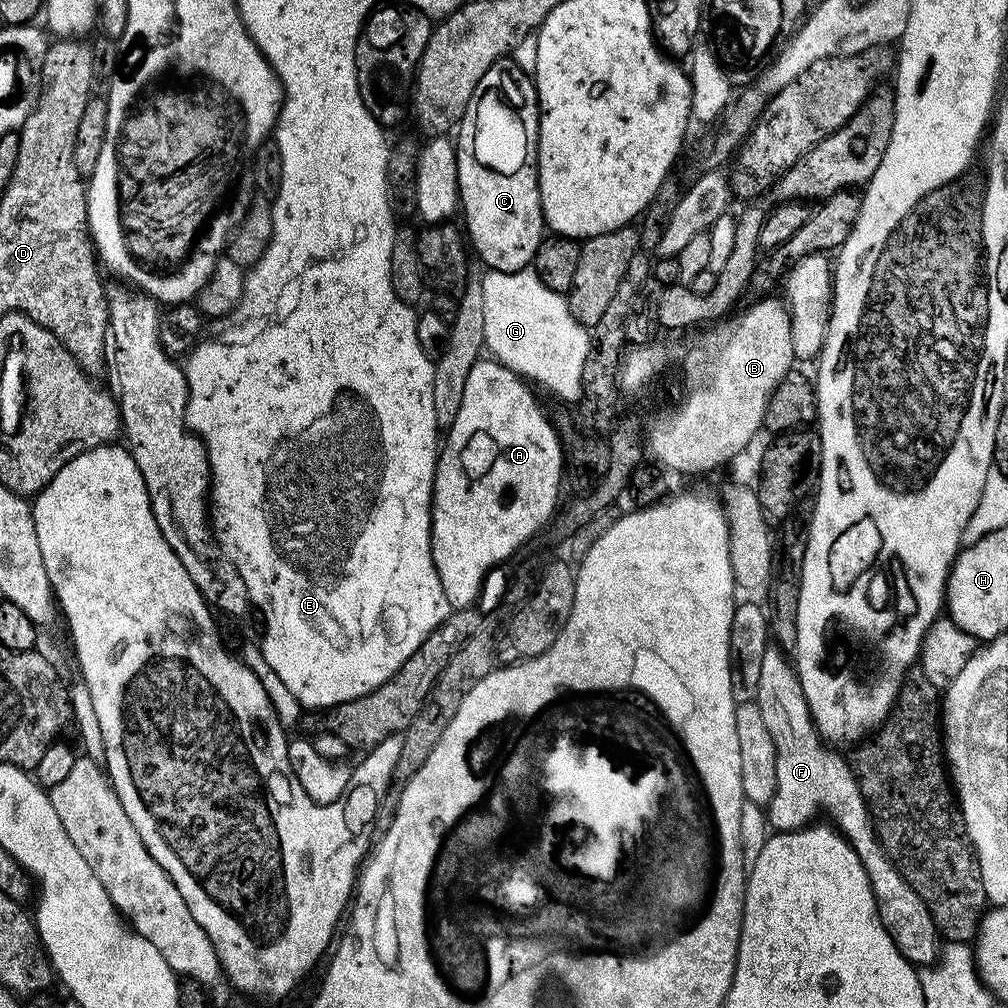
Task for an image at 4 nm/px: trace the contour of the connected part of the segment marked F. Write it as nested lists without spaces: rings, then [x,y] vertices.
[[[779,647],[768,648],[762,658],[759,686],[754,690],[754,700],[758,703],[761,718],[776,747],[776,792],[766,805],[769,825],[777,833],[794,832],[815,821],[816,811],[821,808],[829,816],[827,819],[836,831],[851,844],[854,854],[858,854],[870,878],[880,920],[898,950],[914,966],[931,966],[936,963],[942,947],[942,937],[936,931],[934,918],[926,902],[914,894],[906,878],[898,874],[894,862],[890,862],[882,842],[876,836],[876,827],[872,825],[855,771],[849,761],[847,764],[835,756],[832,753],[835,751],[829,750],[820,739],[795,667],[784,657],[785,653]]]

